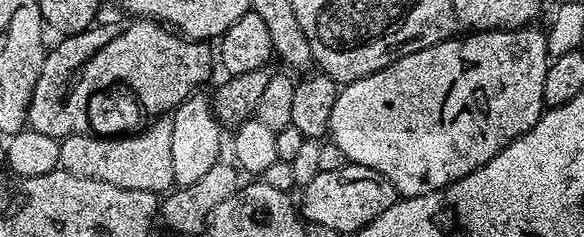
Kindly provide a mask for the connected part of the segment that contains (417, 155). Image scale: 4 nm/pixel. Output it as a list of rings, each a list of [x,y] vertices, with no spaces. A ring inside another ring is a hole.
[[[530,25],[521,26],[519,30],[468,32],[463,36],[448,38],[445,42],[439,42],[430,48],[414,52],[410,56],[402,56],[396,62],[392,62],[386,68],[382,68],[362,80],[347,83],[337,93],[334,100],[334,112],[330,112],[330,124],[328,125],[330,141],[338,144],[338,148],[342,148],[345,159],[351,165],[374,168],[374,172],[386,176],[386,180],[390,180],[390,184],[394,184],[397,195],[405,198],[422,196],[426,192],[440,190],[454,180],[462,180],[462,176],[472,174],[478,168],[482,168],[482,164],[494,160],[494,156],[498,156],[498,152],[502,152],[502,148],[506,148],[506,144],[510,144],[518,136],[522,136],[530,128],[534,128],[534,124],[546,109],[542,96],[542,84],[546,80],[550,57],[547,50],[547,33],[543,29],[541,31],[536,29],[535,25]]]

